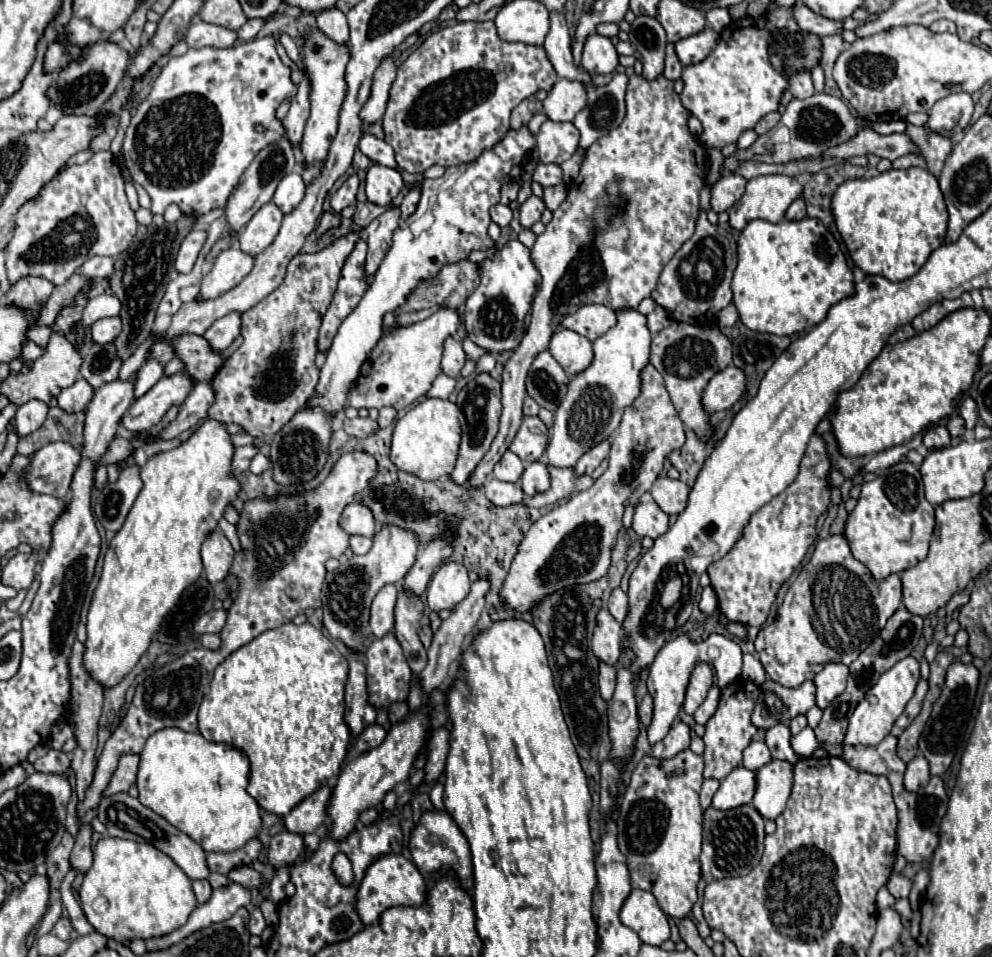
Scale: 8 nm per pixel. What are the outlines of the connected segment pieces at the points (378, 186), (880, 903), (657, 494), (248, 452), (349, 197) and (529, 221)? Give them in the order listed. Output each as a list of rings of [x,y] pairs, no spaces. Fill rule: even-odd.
[[[374,164],[368,168],[366,196],[370,202],[378,206],[388,206],[402,188],[404,188],[404,182],[398,168],[386,168],[380,164]]]
[[[880,888],[880,892],[878,892],[878,896],[876,896],[876,906],[878,906],[878,910],[884,910],[884,908],[890,908],[890,906],[894,906],[894,898],[892,898],[892,894],[888,892],[888,888]]]
[[[660,476],[650,488],[650,494],[666,514],[680,514],[686,508],[690,486],[686,486],[682,480],[670,480],[668,476]]]
[[[240,446],[236,448],[234,452],[234,458],[232,458],[232,468],[234,468],[234,474],[236,476],[242,476],[248,472],[248,466],[250,466],[250,460],[260,452],[258,446]]]
[[[352,174],[352,176],[336,190],[336,194],[332,194],[330,204],[332,204],[332,210],[334,210],[334,212],[340,212],[340,210],[344,210],[346,206],[352,206],[352,204],[356,202],[358,184],[360,184],[358,176]]]
[[[530,196],[530,198],[520,206],[520,224],[530,230],[536,222],[540,222],[540,216],[542,216],[544,210],[546,210],[544,200],[540,200],[540,198],[536,198],[536,196]]]

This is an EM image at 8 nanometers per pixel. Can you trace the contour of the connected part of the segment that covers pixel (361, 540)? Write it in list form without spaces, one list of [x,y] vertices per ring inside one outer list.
[[[364,536],[350,538],[350,548],[354,554],[368,554],[370,546],[372,546],[372,538],[364,538]]]

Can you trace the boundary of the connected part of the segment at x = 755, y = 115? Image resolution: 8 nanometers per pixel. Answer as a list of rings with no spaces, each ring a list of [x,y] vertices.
[[[746,16],[742,20],[734,20],[720,32],[718,44],[706,60],[684,68],[684,90],[680,98],[686,110],[704,126],[700,136],[702,146],[724,148],[726,144],[734,144],[740,134],[752,130],[762,116],[778,110],[780,94],[788,84],[768,62],[770,42],[772,38],[764,30],[764,18]]]

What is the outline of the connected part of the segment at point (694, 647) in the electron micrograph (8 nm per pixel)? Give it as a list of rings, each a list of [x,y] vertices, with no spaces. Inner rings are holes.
[[[680,634],[676,640],[666,642],[662,646],[662,650],[656,654],[656,660],[652,662],[650,674],[648,674],[648,680],[646,680],[648,694],[654,700],[654,716],[652,716],[652,724],[648,726],[650,746],[660,742],[668,734],[678,710],[683,706],[684,692],[686,692],[686,686],[688,686],[690,672],[692,672],[694,664],[700,662],[700,658],[706,658],[708,664],[714,664],[714,658],[710,658],[710,654],[706,650],[706,644],[694,644],[686,634]]]

